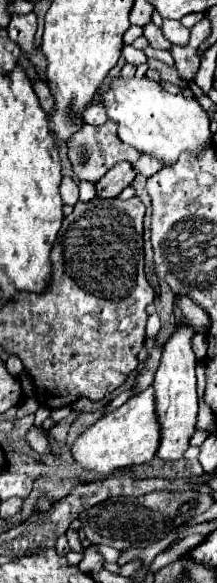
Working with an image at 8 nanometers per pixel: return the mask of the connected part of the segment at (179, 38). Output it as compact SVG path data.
M166 19L164 21L164 29L162 29L164 37L174 43L174 45L186 45L188 39L190 39L190 31L186 27L182 27L180 21L172 21L172 19Z

